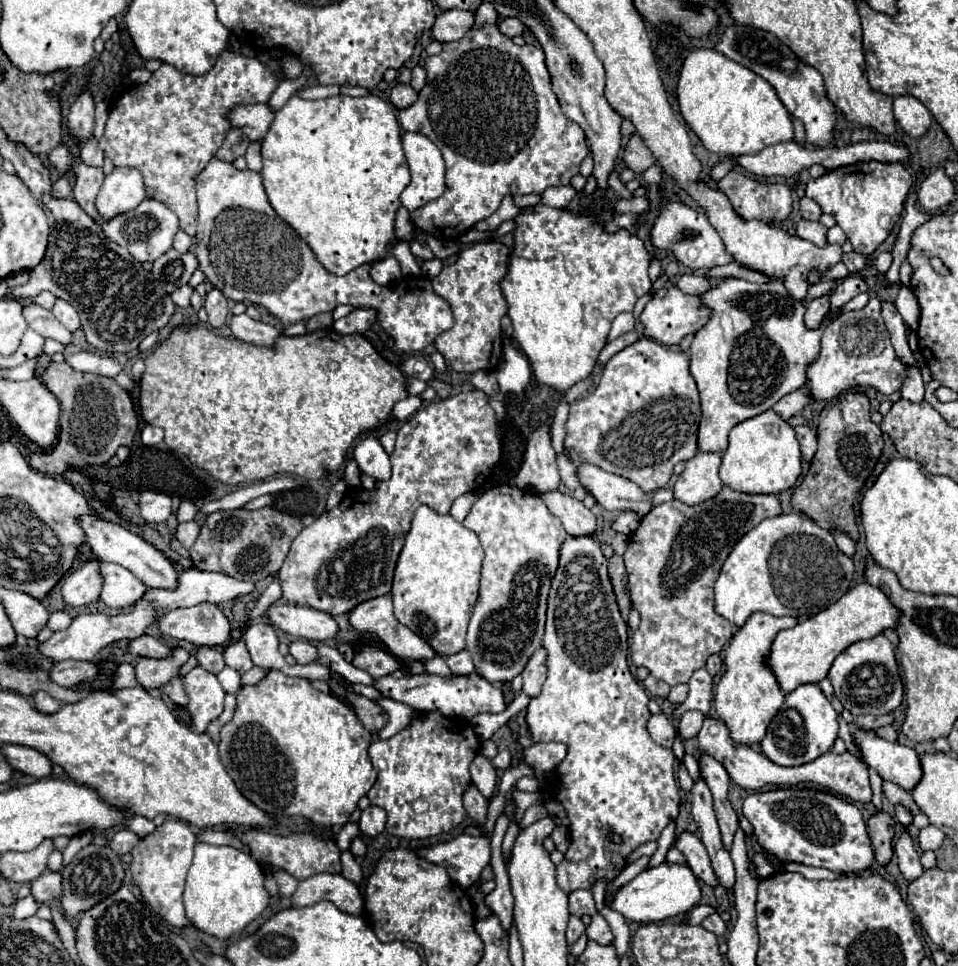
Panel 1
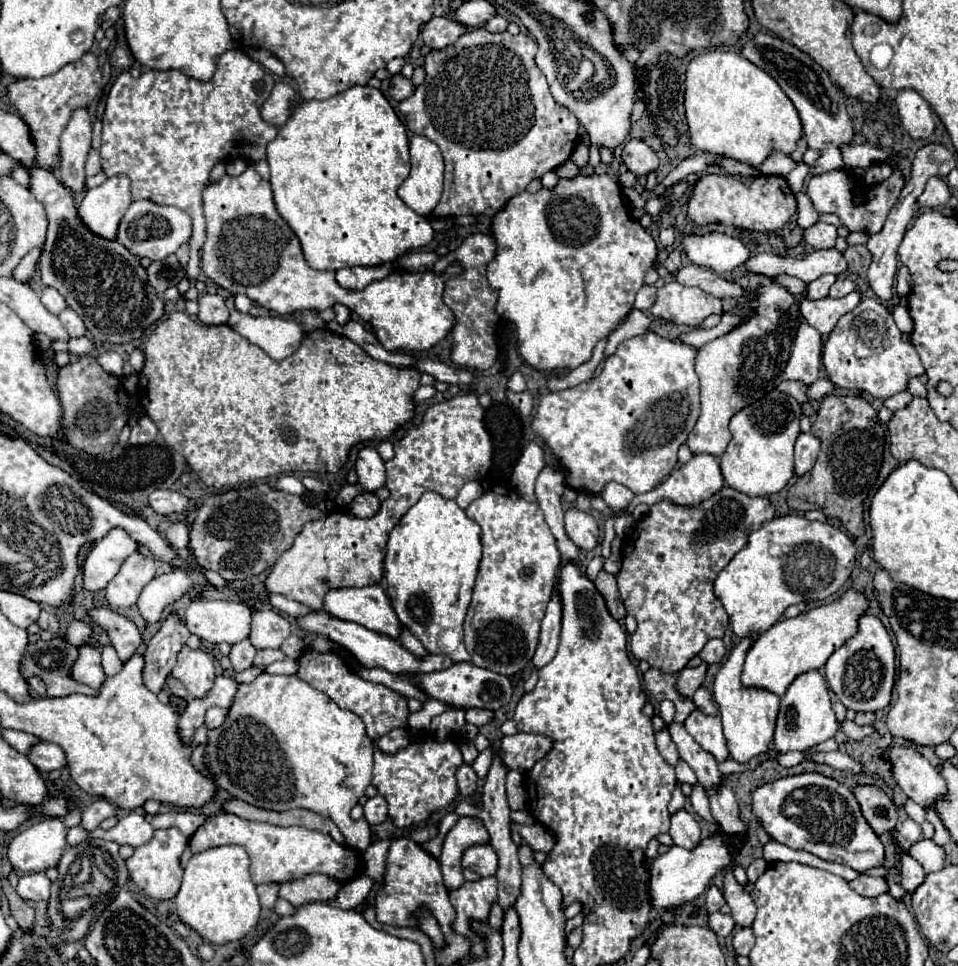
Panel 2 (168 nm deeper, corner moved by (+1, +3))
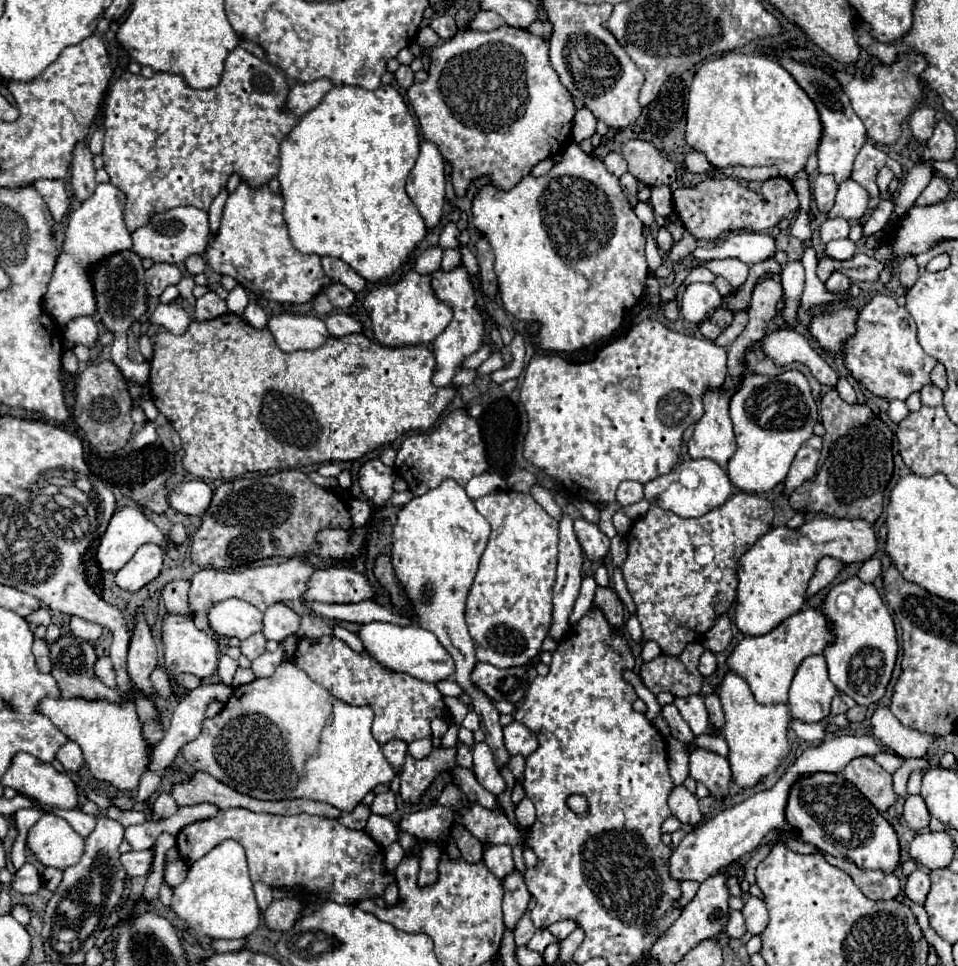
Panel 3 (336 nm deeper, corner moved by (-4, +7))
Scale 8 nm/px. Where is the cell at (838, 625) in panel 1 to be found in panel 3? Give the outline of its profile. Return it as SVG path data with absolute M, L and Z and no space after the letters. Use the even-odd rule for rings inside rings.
M804 608L764 636L746 636L730 654L728 668L748 682L754 698L760 704L788 702L788 688L802 660L808 656L824 654L824 648L834 644L834 640L836 636L832 620L816 608Z

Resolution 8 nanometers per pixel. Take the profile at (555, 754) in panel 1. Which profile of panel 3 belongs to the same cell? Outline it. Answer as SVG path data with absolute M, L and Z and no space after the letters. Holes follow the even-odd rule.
M512 722L512 724L504 726L504 744L506 744L506 750L510 752L510 756L522 754L524 758L528 758L538 748L538 738L524 724Z

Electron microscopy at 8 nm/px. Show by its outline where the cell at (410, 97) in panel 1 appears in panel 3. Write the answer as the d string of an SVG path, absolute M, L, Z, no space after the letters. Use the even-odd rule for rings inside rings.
M400 66L400 68L396 70L394 78L396 78L398 86L402 86L402 88L406 88L406 90L414 84L414 72L410 70L410 66Z

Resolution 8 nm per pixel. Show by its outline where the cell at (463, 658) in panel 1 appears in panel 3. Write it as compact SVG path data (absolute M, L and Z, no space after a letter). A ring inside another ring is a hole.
M368 622L358 630L358 638L362 640L368 654L382 666L394 672L406 672L424 682L438 682L438 672L454 672L454 660L448 650L436 640L436 636L416 624L412 626L396 626L386 622Z

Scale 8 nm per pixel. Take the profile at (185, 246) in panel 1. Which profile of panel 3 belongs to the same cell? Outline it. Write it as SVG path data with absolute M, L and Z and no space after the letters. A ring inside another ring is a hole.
M200 254L188 256L188 260L186 260L186 270L188 270L192 276L204 272L204 268L206 268L206 264L204 264L204 258L202 258Z

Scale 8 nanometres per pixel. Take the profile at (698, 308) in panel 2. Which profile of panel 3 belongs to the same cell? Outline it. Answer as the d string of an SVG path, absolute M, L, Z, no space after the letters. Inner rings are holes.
M690 284L684 290L684 318L688 322L702 322L706 312L720 306L722 296L714 284Z

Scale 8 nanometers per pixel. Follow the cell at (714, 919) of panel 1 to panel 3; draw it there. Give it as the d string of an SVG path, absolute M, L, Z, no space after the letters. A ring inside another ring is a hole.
M730 910L728 922L726 922L726 934L730 938L740 938L744 932L746 932L746 926L744 926L742 914L738 910Z

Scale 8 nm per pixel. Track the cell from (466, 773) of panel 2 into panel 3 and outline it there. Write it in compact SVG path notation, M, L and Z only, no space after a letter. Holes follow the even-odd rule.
M464 744L458 746L458 766L460 766L460 768L468 768L468 770L474 766L474 764L472 764L470 746L464 746Z

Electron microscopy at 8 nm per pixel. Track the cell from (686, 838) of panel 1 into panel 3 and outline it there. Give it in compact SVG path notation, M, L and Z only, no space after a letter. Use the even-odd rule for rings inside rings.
M676 786L668 798L668 806L672 810L672 814L682 822L682 824L690 824L696 826L702 820L702 814L698 810L698 800L694 794L690 794L684 786Z

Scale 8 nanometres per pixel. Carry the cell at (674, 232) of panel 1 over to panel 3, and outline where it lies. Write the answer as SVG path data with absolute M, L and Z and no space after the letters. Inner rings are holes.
M734 232L726 236L726 240L718 240L714 244L702 244L694 250L696 260L726 260L738 258L746 264L756 264L770 258L776 252L774 238L758 232Z

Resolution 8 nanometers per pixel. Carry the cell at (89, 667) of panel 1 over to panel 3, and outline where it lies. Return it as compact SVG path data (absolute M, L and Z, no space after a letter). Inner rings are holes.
M100 656L94 662L94 674L100 682L104 682L110 688L116 688L116 676L114 676L114 668L108 656Z

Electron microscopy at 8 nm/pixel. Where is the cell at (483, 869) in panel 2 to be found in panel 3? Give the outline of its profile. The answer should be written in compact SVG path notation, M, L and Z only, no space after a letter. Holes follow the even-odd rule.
M488 846L484 848L484 864L496 878L504 878L514 870L514 860L512 860L512 846Z

